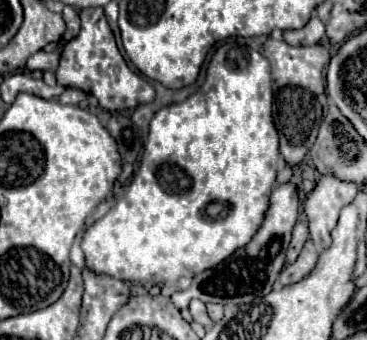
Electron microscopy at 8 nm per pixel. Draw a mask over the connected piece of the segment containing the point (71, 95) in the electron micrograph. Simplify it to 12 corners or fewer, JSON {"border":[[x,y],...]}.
{"border":[[64,89],[60,103],[78,105],[88,95],[80,89]]}

